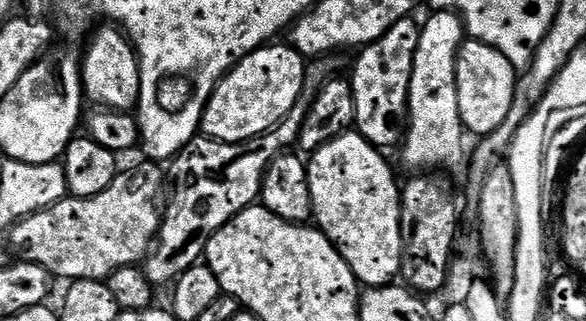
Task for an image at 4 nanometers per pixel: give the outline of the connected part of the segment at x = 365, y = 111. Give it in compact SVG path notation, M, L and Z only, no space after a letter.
M415 18L397 21L392 28L384 34L380 40L366 45L358 53L355 60L355 69L349 73L351 89L353 90L353 102L355 103L355 128L360 136L380 150L388 150L404 139L405 129L409 123L407 111L407 92L411 88L413 78L413 62L417 54L417 42L421 42L421 24Z

